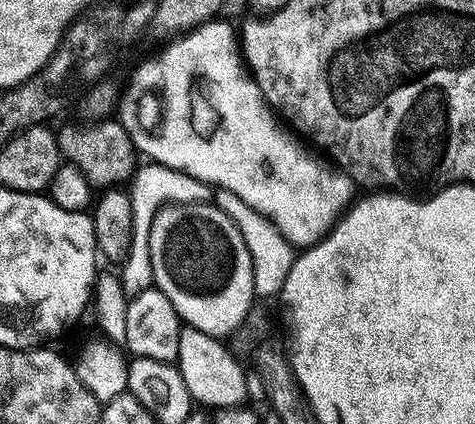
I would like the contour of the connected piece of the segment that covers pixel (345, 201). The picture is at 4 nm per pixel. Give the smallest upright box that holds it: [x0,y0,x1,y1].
[137,20,356,248]

